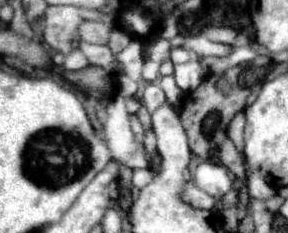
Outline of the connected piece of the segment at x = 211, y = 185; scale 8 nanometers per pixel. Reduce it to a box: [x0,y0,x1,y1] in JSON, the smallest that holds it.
[196,164,230,196]

